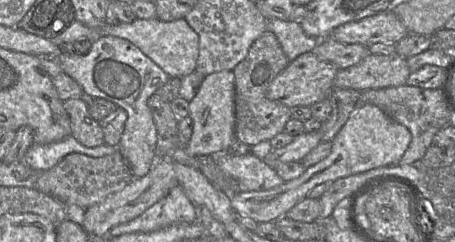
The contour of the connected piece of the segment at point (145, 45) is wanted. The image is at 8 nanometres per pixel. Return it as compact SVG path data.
M136 18L131 23L119 25L104 23L100 28L90 28L79 21L74 21L51 41L56 45L73 43L79 39L90 39L94 42L102 36L115 36L128 40L168 74L170 78L183 78L196 70L199 55L199 36L183 18L171 22L164 22L158 18L148 20Z

